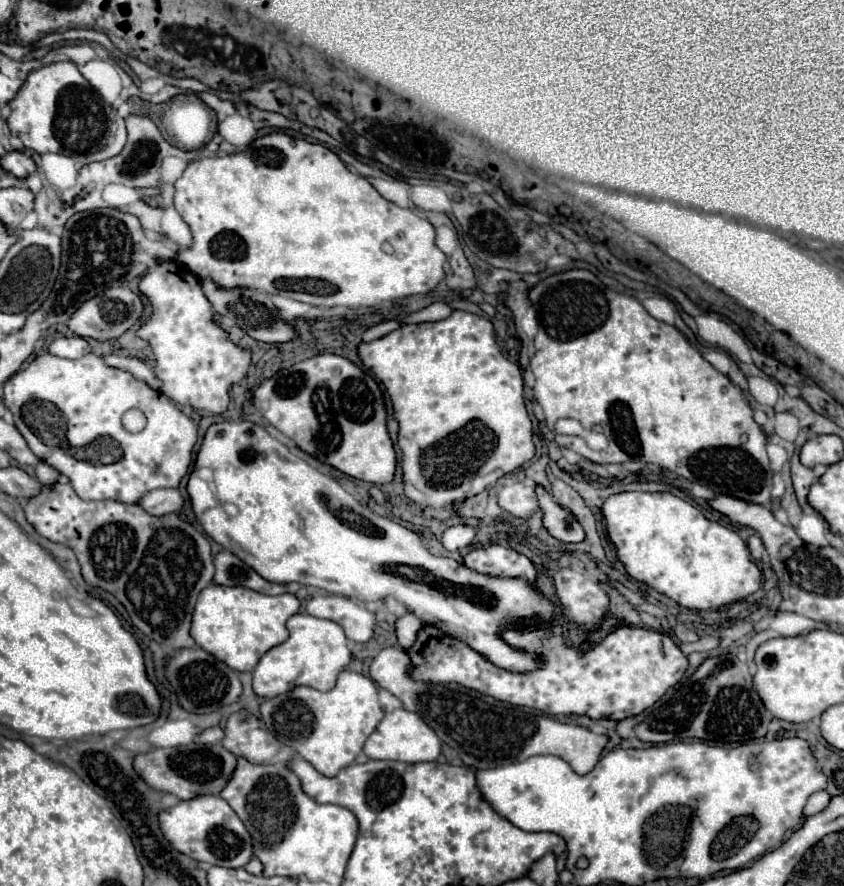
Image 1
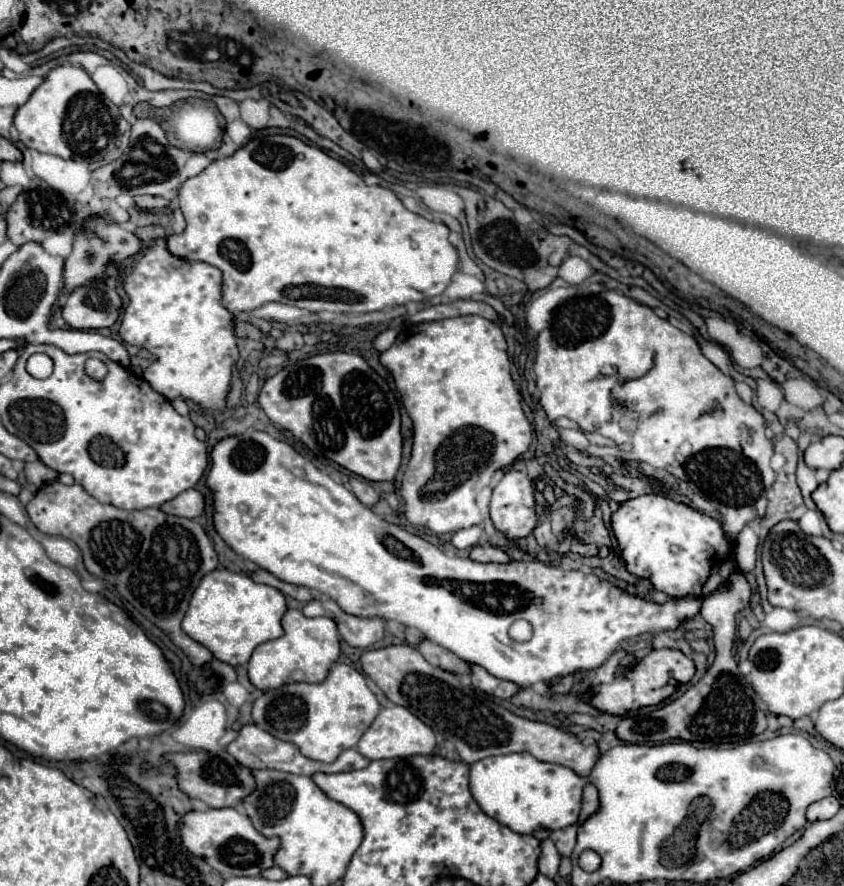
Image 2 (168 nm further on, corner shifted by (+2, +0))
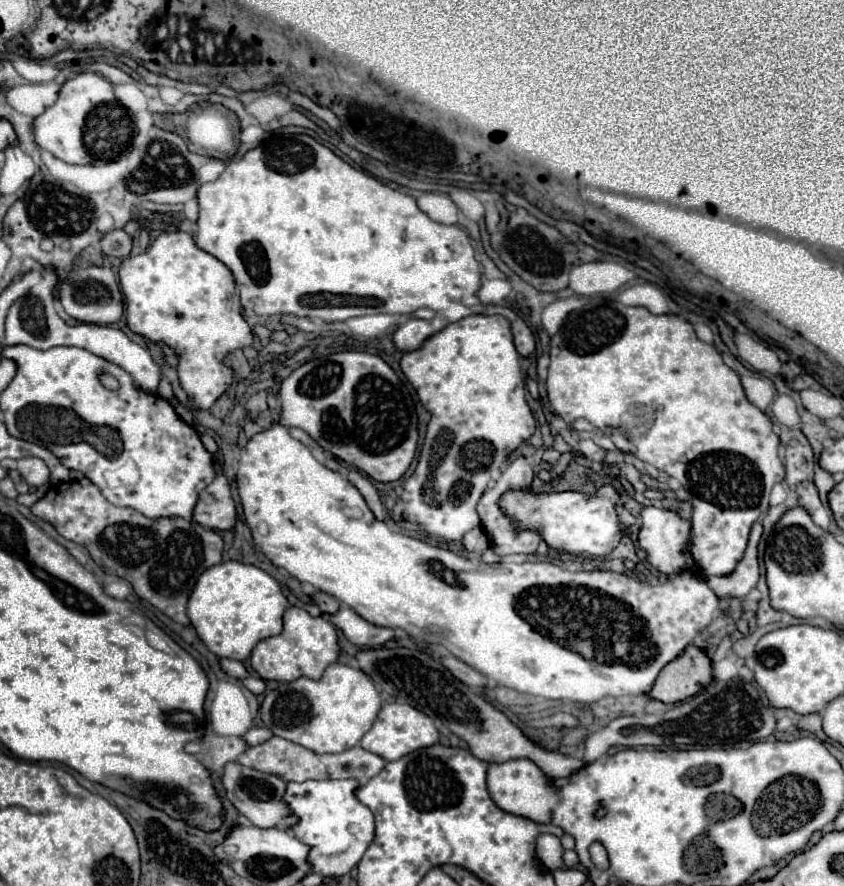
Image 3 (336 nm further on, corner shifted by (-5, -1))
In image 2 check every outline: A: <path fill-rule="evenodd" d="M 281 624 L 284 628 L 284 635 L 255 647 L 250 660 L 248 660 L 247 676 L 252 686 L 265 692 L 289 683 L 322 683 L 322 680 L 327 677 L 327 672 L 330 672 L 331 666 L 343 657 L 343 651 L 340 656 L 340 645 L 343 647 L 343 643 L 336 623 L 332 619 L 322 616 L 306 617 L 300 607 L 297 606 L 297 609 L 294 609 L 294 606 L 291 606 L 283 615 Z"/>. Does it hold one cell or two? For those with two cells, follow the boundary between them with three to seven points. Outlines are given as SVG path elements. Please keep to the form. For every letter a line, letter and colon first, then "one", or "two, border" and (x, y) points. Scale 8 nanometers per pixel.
A: one

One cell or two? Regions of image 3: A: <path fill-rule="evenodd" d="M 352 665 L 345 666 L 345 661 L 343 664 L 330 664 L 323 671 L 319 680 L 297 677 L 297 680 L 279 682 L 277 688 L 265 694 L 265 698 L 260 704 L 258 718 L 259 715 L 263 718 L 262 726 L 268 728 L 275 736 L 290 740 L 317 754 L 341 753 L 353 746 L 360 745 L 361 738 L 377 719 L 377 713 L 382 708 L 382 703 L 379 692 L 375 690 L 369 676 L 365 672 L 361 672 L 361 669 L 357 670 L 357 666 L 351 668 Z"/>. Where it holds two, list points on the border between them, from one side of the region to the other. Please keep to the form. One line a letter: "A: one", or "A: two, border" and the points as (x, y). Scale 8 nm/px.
A: one

